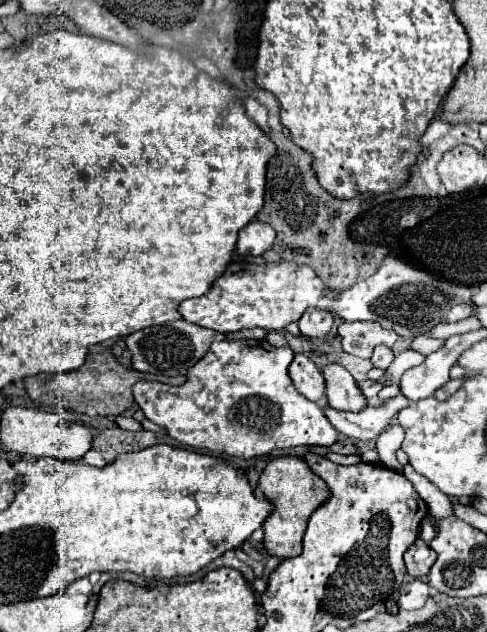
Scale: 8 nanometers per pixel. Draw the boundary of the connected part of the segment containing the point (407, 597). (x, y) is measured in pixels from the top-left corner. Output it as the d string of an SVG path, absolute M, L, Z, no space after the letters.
M411 580L399 588L397 604L403 610L417 610L429 598L429 584L423 580Z

